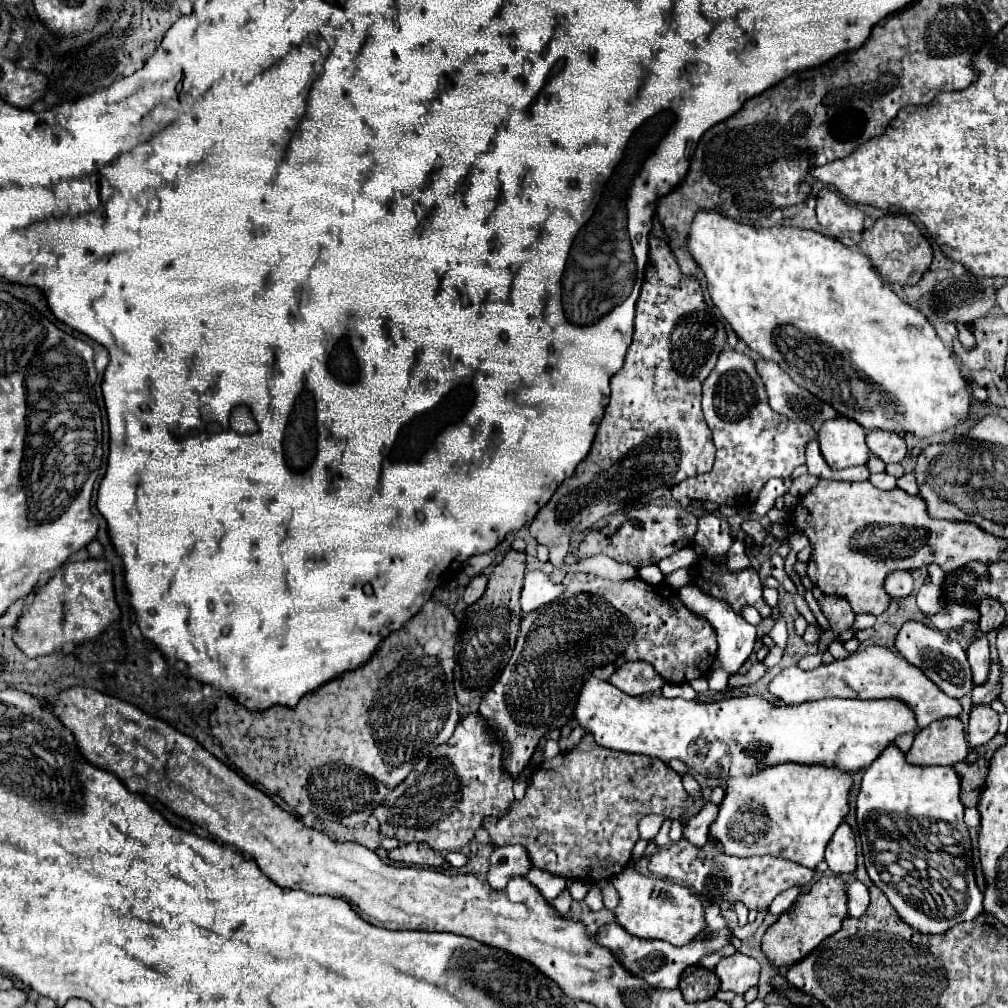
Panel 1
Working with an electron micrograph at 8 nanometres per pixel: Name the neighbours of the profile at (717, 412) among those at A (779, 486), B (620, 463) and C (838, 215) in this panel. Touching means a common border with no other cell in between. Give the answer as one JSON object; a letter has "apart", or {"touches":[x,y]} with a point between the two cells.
{"A":{"touches":[765,484]},"B":{"touches":[707,425]},"C":"apart"}

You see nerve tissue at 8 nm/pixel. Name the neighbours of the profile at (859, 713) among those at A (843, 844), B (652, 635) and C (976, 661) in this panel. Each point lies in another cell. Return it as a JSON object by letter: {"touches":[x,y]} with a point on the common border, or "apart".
{"A":"apart","B":{"touches":[580,691]},"C":"apart"}

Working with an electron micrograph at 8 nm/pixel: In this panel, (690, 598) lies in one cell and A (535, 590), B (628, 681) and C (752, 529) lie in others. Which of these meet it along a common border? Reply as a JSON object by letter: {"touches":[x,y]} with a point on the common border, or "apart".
{"A":"apart","B":"apart","C":"apart"}

